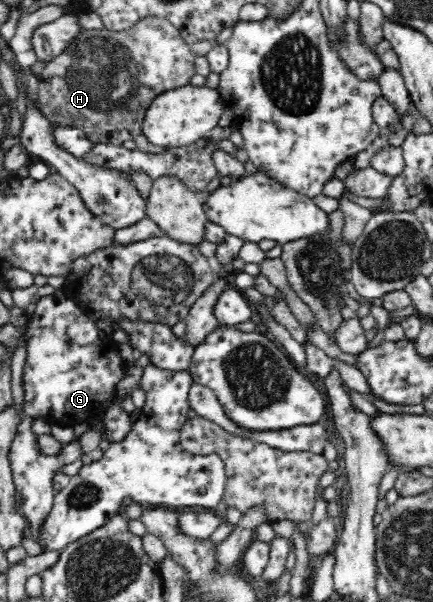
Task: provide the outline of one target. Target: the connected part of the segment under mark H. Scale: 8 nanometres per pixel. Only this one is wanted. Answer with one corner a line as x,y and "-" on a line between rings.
142,17
132,27
117,32
106,28
84,29
66,45
62,54
46,63
46,67
37,75
38,107
54,127
75,127
84,130
94,144
122,146
126,139
134,139
141,134
145,111
158,94
190,83
190,78
195,75
196,57
178,29
163,17

